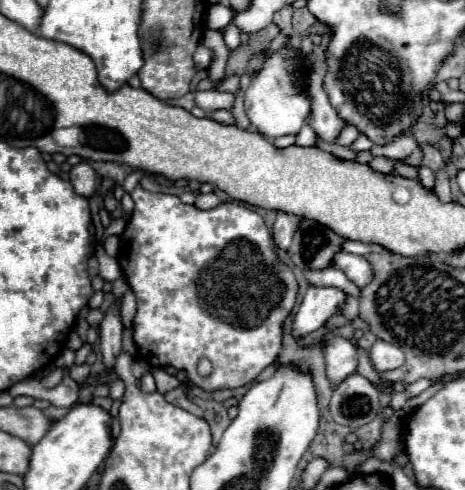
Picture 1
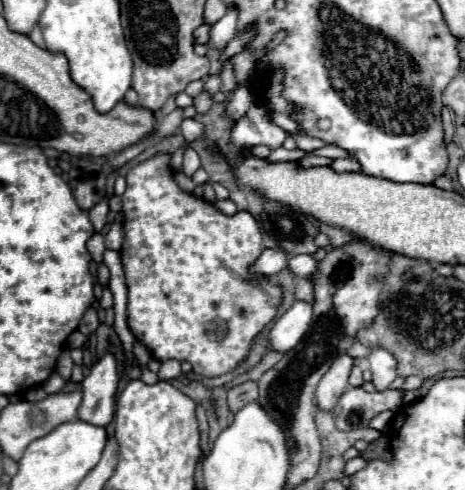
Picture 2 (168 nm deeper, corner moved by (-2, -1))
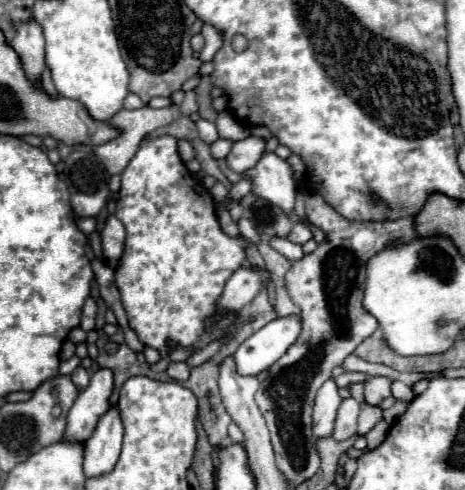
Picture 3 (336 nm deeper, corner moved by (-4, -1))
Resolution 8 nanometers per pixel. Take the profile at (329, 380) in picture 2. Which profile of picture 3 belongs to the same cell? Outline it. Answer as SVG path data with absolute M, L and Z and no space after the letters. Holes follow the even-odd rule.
M326 380L316 394L316 404L312 414L312 434L316 438L326 438L332 434L340 402L342 398L338 396L338 386L332 380Z

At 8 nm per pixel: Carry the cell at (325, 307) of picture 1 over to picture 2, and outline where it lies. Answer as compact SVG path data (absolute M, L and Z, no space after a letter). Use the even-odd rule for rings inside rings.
M304 300L294 302L294 306L274 324L274 328L268 334L272 350L278 352L292 350L306 334L310 320L312 320L312 304Z

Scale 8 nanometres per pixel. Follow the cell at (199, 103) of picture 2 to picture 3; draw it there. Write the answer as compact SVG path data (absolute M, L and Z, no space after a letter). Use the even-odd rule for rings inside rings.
M198 120L198 122L196 122L196 128L198 128L200 138L202 138L206 144L212 144L212 142L218 140L218 130L216 130L216 126L214 126L212 122L208 122L208 120Z

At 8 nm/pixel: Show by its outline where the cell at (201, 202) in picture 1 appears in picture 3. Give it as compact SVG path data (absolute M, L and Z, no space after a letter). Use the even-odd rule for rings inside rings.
M242 218L240 222L238 222L238 228L240 228L240 232L242 232L242 236L248 240L248 242L252 242L252 244L260 244L260 234L256 232L256 228L254 228L254 224L248 220L248 218Z

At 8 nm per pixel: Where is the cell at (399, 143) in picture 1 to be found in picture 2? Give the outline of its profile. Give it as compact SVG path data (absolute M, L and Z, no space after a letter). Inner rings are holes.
M324 146L320 150L314 150L316 156L328 156L328 158L346 158L346 156L352 156L348 150L344 148L338 148L338 146Z

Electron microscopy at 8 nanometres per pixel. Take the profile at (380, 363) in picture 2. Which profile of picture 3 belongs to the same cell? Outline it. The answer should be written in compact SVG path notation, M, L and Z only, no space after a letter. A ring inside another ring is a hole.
M376 376L376 378L370 378L366 382L366 390L364 390L364 400L366 404L370 406L380 406L380 402L384 398L390 396L390 380L388 378L382 378L382 376Z

